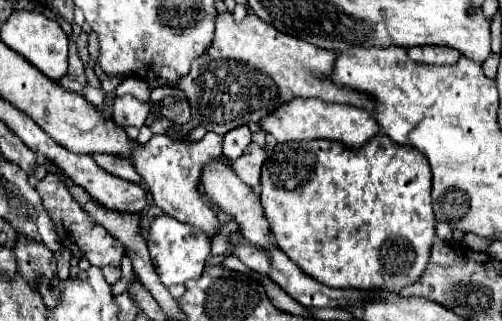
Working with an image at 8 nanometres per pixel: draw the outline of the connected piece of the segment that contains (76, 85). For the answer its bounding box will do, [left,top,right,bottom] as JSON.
[60,41,86,93]

